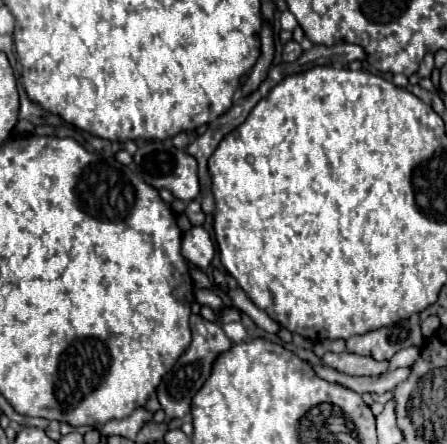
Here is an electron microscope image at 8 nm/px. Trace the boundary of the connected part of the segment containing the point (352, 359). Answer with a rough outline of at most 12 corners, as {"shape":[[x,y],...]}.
{"shape":[[327,352],[321,360],[349,376],[377,376],[387,362],[349,352]]}

